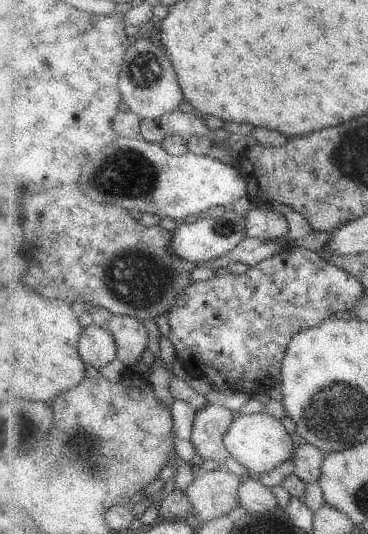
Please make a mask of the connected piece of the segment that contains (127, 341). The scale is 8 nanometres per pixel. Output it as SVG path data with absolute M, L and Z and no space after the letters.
M114 314L108 327L114 332L118 357L126 367L142 362L144 352L150 345L150 331L144 322L128 314Z

